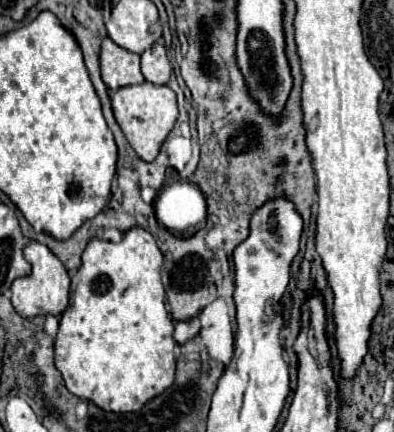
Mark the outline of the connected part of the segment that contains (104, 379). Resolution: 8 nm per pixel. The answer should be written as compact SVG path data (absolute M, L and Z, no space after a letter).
M132 227L122 235L122 241L104 241L92 237L82 253L82 265L72 277L72 293L66 311L60 315L60 329L54 339L56 367L64 377L70 393L94 401L104 411L128 413L138 411L148 399L156 397L174 383L174 321L168 317L164 303L164 287L160 281L164 257L154 237Z

